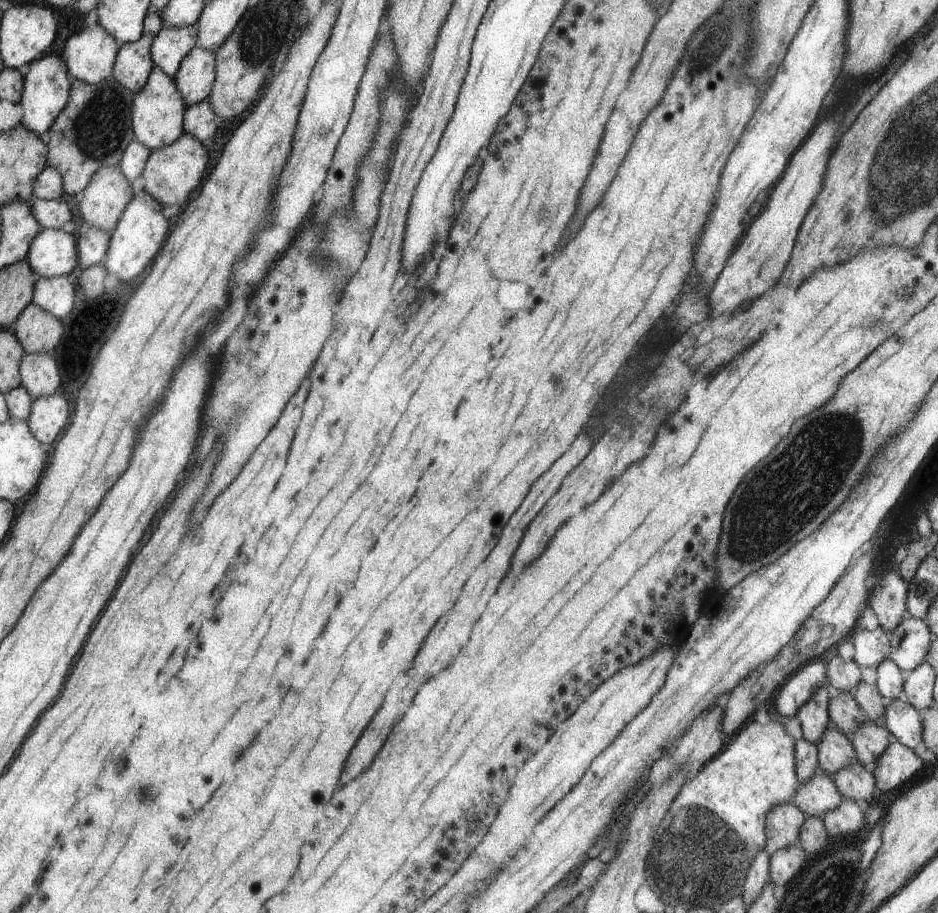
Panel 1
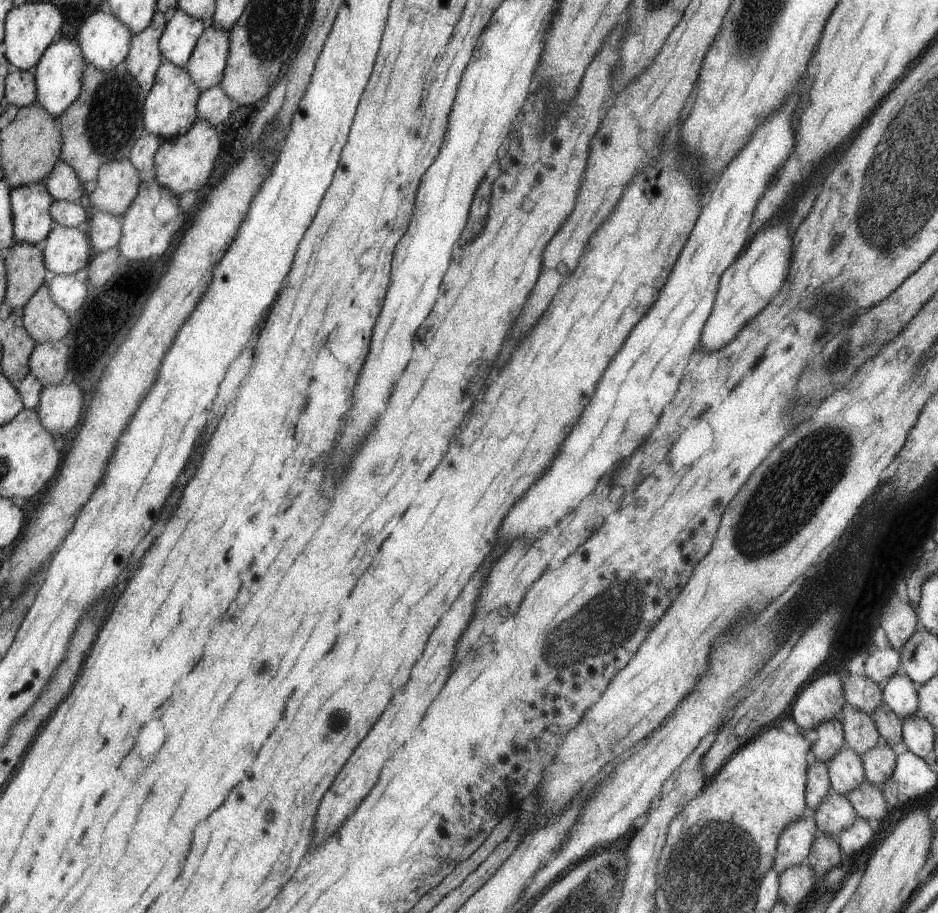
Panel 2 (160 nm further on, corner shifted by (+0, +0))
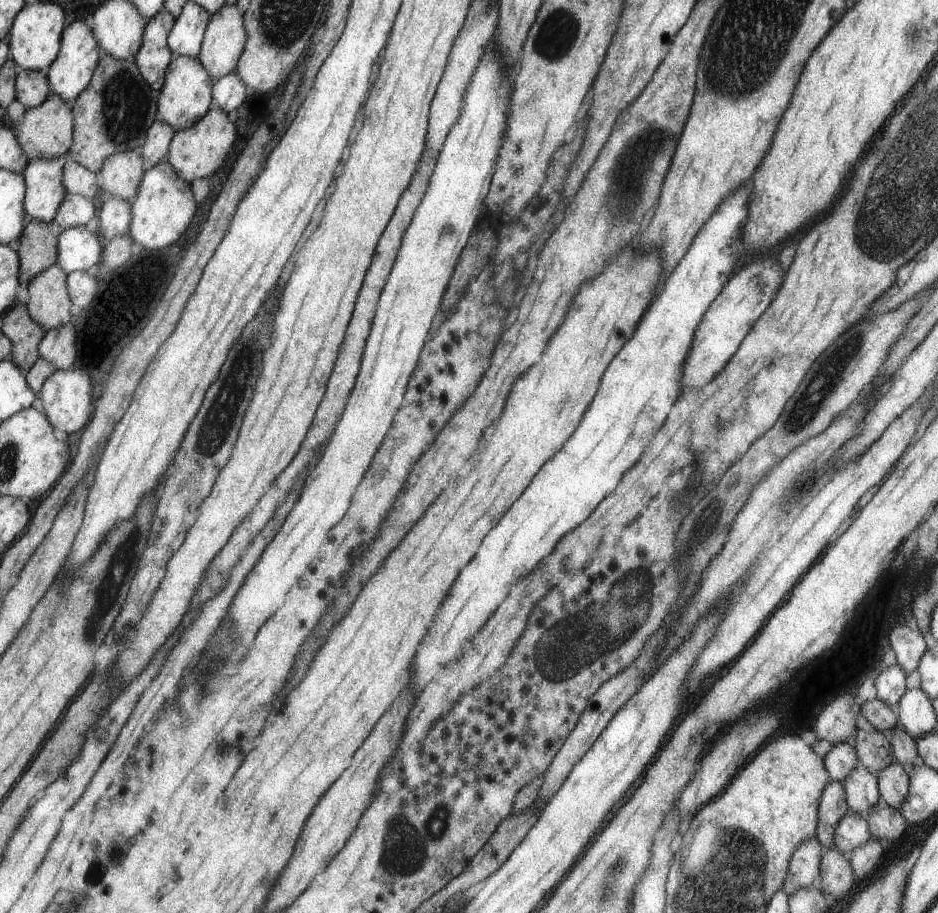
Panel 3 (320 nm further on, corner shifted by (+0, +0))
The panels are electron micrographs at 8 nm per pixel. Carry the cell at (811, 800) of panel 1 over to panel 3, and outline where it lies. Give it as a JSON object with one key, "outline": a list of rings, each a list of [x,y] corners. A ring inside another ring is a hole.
{"outline":[[[848,810],[836,827],[833,843],[835,844],[834,848],[850,861],[851,854],[872,838],[867,818]]]}

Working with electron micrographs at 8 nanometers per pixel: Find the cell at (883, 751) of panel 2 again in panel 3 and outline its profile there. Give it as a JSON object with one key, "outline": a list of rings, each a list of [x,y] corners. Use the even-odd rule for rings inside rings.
{"outline":[[[896,760],[876,774],[881,800],[899,810],[909,795],[910,777],[906,769]]]}

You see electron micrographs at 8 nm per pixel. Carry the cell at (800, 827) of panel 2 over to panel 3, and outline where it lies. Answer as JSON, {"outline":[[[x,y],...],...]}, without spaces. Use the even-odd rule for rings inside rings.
{"outline":[[[817,838],[809,839],[797,848],[782,888],[788,896],[804,887],[816,886],[817,877],[821,874],[821,860],[826,851]]]}

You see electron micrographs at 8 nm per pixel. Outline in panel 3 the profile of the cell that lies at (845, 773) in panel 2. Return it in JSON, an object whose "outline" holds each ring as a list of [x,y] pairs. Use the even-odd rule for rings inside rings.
{"outline":[[[858,763],[842,784],[850,810],[867,818],[869,811],[881,800],[877,776],[862,763]]]}

